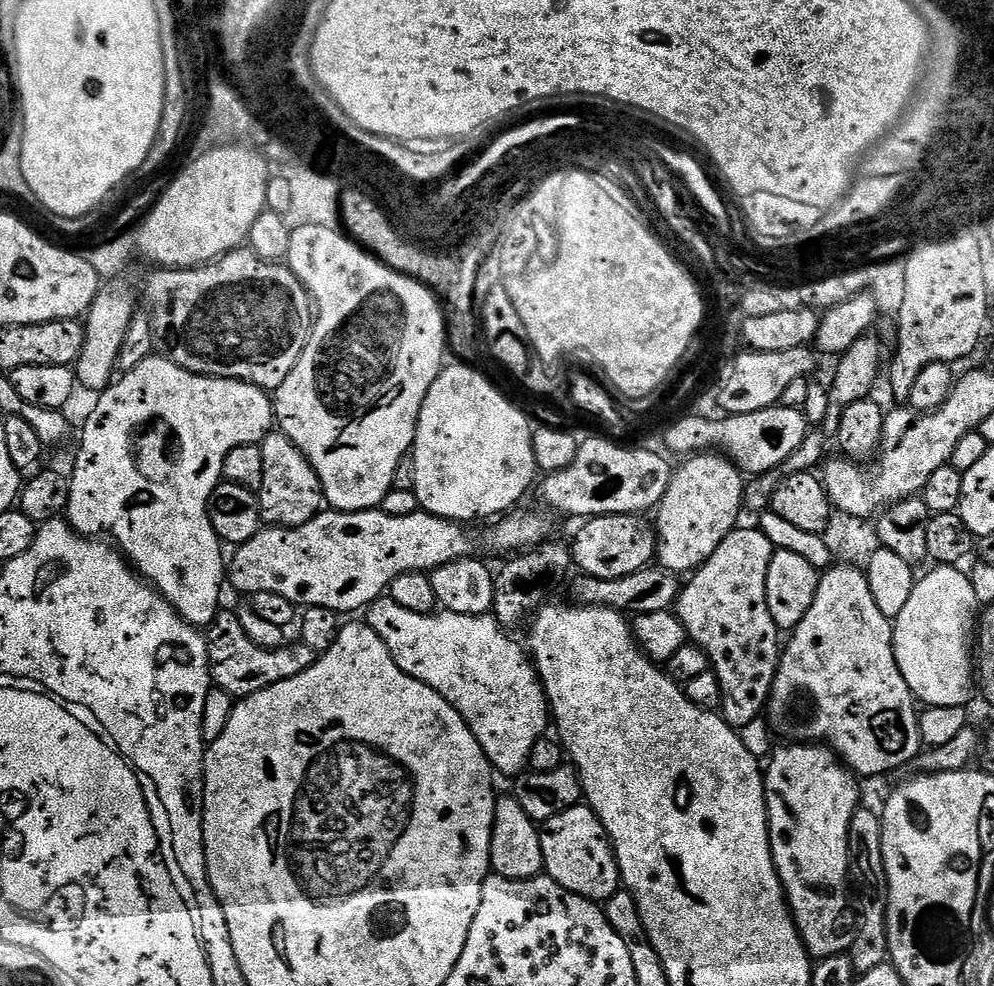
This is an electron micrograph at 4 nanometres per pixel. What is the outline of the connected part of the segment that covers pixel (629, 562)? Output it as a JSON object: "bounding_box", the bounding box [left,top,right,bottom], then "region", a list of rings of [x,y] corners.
{"bounding_box":[570,515,656,580],"region":[[[643,515],[593,516],[581,524],[570,549],[575,567],[583,575],[603,580],[626,578],[626,574],[634,574],[656,560],[656,529],[653,521]]]}

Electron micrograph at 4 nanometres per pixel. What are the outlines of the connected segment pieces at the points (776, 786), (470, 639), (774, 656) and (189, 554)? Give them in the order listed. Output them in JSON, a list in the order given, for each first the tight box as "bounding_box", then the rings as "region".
[{"bounding_box":[764,742,862,956],"region":[[[816,742],[783,746],[764,772],[774,862],[808,955],[842,956],[856,943],[858,931],[858,916],[848,905],[848,871],[854,861],[852,819],[862,804],[861,781],[827,746]]]},{"bounding_box":[366,594,550,778],"region":[[[388,594],[381,596],[379,600],[368,605],[366,615],[368,615],[366,616],[366,623],[380,635],[382,642],[386,642],[386,646],[390,650],[394,662],[398,662],[398,666],[402,671],[410,674],[410,678],[418,678],[418,682],[422,682],[426,686],[430,686],[438,694],[442,694],[442,698],[446,698],[446,702],[450,702],[456,707],[458,714],[462,714],[466,726],[470,726],[474,738],[478,738],[478,742],[482,746],[486,758],[492,763],[493,769],[495,769],[499,775],[501,772],[504,776],[515,778],[529,767],[531,752],[534,750],[535,744],[545,739],[547,732],[544,731],[550,728],[548,695],[544,692],[544,683],[540,681],[533,657],[526,651],[525,645],[523,648],[518,641],[511,640],[511,638],[508,637],[511,635],[499,624],[495,616],[492,614],[487,616],[471,616],[470,614],[454,614],[453,612],[445,612],[443,610],[437,610],[435,612],[415,612],[414,610],[408,610],[406,606],[400,606],[398,602],[394,602],[391,595]]]},{"bounding_box":[674,527,782,730],"region":[[[736,527],[722,546],[714,550],[712,557],[687,577],[674,605],[676,617],[687,630],[689,641],[705,652],[711,671],[717,676],[721,690],[719,707],[724,721],[737,730],[744,730],[747,724],[765,715],[782,651],[782,629],[770,616],[770,606],[766,604],[766,570],[770,570],[774,549],[770,538],[766,538],[759,527],[744,527]]]},{"bounding_box":[66,354,273,630],"region":[[[153,354],[142,362],[138,362],[134,370],[123,373],[115,383],[103,389],[97,396],[100,397],[97,398],[92,413],[84,420],[84,433],[80,436],[81,444],[76,452],[76,465],[73,466],[72,472],[70,471],[68,482],[70,498],[66,519],[82,536],[107,537],[109,541],[114,542],[115,547],[130,561],[133,569],[147,580],[165,600],[170,602],[170,606],[187,624],[192,624],[201,630],[207,629],[208,625],[214,622],[217,612],[221,611],[220,591],[226,588],[226,552],[224,556],[226,548],[208,517],[210,494],[214,494],[214,490],[222,482],[226,454],[230,454],[234,446],[259,444],[269,432],[273,431],[273,397],[257,384],[248,384],[245,380],[227,380],[221,376],[200,376],[197,372],[191,372],[178,366],[164,354]]]}]

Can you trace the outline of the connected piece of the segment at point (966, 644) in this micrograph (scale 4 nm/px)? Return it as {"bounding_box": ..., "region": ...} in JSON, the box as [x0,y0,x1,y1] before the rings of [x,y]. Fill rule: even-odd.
{"bounding_box":[892,566,978,708],"region":[[[936,566],[933,569],[933,572],[917,579],[914,594],[910,594],[902,614],[895,616],[892,645],[898,670],[902,670],[902,678],[906,678],[912,695],[921,705],[963,708],[969,703],[967,700],[972,696],[972,688],[974,692],[974,637],[978,632],[978,603],[967,571],[956,566]]]}

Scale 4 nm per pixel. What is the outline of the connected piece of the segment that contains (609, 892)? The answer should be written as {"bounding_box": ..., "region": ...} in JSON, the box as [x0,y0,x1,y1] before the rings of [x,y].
{"bounding_box":[540,802,621,902],"region":[[[581,802],[562,814],[554,814],[542,826],[540,833],[544,872],[551,880],[566,890],[587,900],[606,902],[613,894],[621,891],[620,867],[616,852],[608,838],[607,830],[596,817],[596,811]]]}

